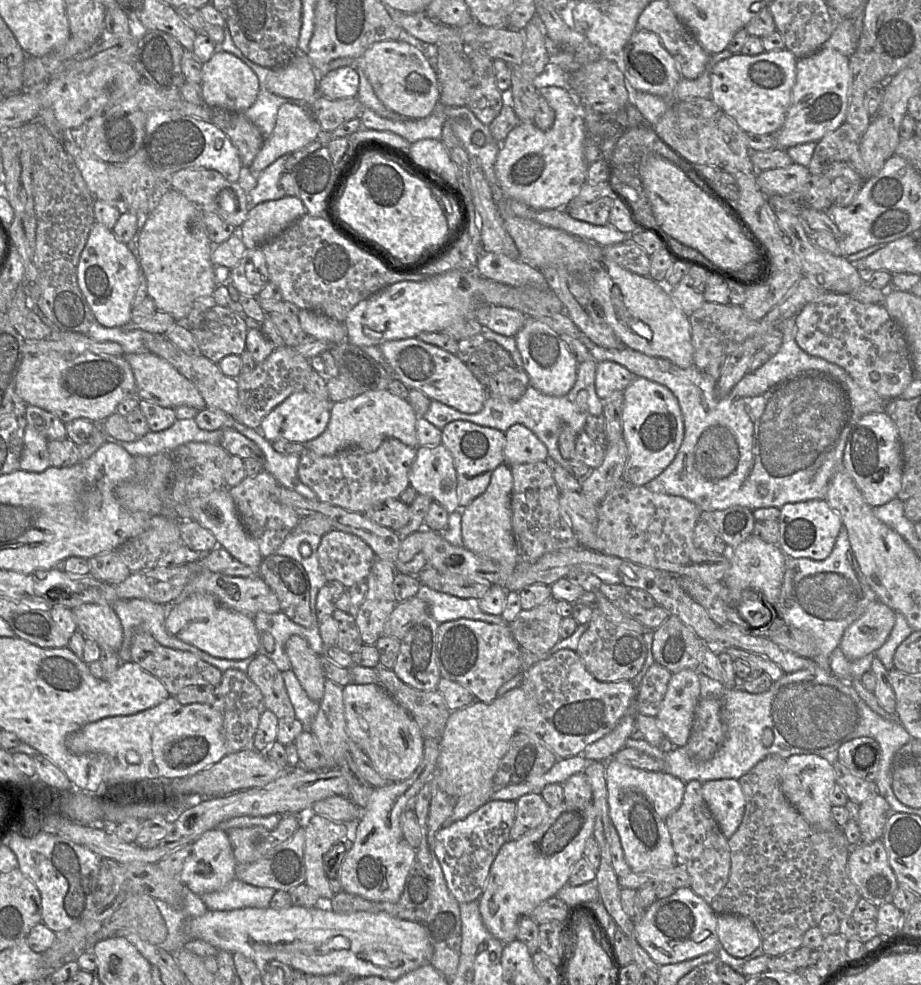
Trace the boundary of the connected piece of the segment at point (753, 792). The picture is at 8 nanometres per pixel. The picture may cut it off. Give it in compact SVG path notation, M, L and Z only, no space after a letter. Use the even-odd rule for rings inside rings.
M771 754L738 779L745 797L745 812L737 831L728 839L731 856L729 880L710 904L717 915L737 914L749 918L762 939L781 928L804 934L810 928L818 927L827 914L835 914L840 920L851 917L862 898L848 875L850 850L837 846L829 833L816 830L786 799L781 789L784 765L784 758Z

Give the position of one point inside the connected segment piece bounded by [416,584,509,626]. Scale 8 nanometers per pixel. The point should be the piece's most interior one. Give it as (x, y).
(443, 607)

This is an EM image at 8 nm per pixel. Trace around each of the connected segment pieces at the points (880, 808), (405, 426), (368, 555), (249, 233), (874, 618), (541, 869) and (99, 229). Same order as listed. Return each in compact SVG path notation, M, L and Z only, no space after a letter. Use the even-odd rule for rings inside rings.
M880 794L859 804L859 816L856 823L861 834L867 838L864 846L881 840L890 814L890 805Z
M388 390L368 391L342 402L332 403L324 432L303 444L319 456L331 456L346 448L375 451L386 438L396 438L407 446L419 446L416 434L418 416L411 404Z
M339 530L321 536L317 557L327 581L338 581L346 589L367 579L376 559L364 540Z
M283 197L260 203L250 208L246 220L240 227L240 238L248 250L260 248L263 243L281 234L304 215L306 215L306 209L298 197Z
M879 600L869 604L861 617L844 632L840 647L849 660L874 654L889 637L896 611Z
M563 801L548 810L537 828L500 848L478 899L481 919L496 938L505 944L515 940L520 921L568 884L573 866L583 857L586 841L593 835L594 825L592 802Z
M94 222L77 267L78 285L97 323L103 327L125 327L131 321L131 303L143 279L131 247L116 239L112 230Z

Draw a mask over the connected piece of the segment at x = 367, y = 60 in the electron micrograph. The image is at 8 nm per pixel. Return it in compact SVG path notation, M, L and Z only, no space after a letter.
M398 41L373 44L361 57L361 67L378 99L390 111L406 118L429 116L439 102L439 85L434 68L416 47Z

